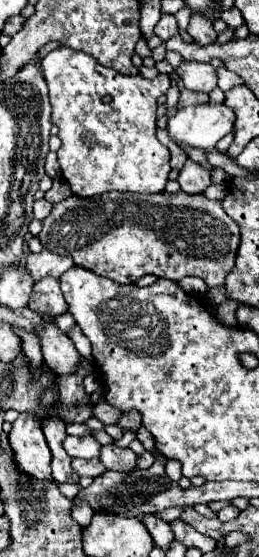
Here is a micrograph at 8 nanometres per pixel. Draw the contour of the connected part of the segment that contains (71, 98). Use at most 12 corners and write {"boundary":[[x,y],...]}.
{"boundary":[[45,55],[73,195],[161,193],[169,75]]}

